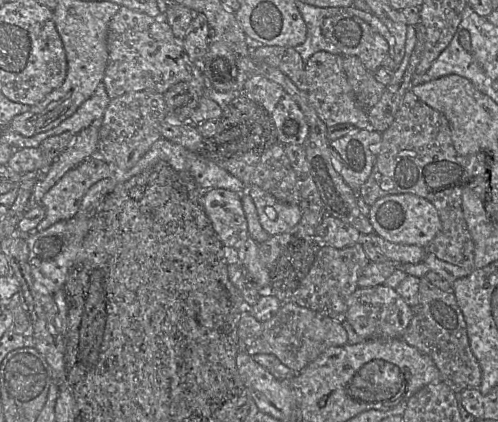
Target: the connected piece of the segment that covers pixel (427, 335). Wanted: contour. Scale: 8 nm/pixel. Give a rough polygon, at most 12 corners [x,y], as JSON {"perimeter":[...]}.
{"perimeter":[[420,278],[401,338],[433,360],[455,394],[479,389],[452,291]]}

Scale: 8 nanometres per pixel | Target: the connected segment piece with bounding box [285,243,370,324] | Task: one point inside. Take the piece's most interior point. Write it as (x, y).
(332, 279)

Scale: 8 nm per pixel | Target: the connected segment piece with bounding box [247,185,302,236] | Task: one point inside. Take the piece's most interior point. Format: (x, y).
(275, 217)

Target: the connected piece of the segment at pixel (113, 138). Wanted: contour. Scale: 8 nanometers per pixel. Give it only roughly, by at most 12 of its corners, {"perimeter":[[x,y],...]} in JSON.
{"perimeter":[[164,94],[111,99],[97,155],[129,170],[160,139]]}

